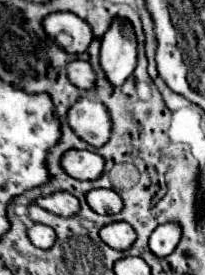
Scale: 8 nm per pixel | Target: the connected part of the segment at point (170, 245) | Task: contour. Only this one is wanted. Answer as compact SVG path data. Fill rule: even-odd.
M171 221L167 225L159 225L149 239L149 249L157 255L157 257L165 257L169 253L175 251L177 243L181 241L181 225Z

